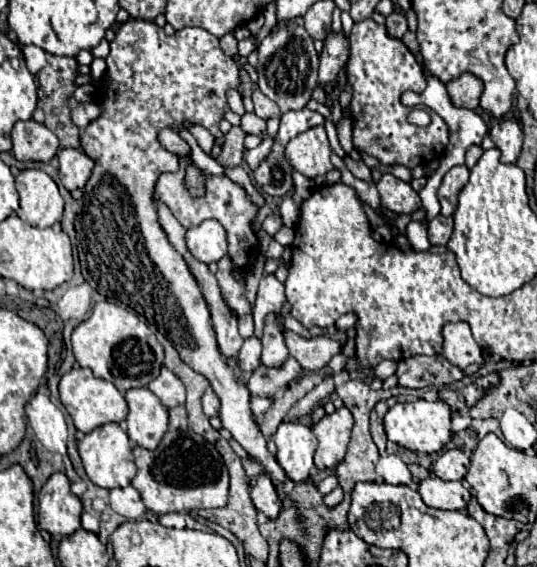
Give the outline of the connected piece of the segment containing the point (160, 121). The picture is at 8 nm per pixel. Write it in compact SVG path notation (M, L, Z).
M133 18L117 30L117 36L111 42L111 52L105 62L109 72L107 98L105 90L97 94L97 100L105 110L81 132L81 146L85 148L85 154L95 162L93 174L85 186L83 212L75 226L81 274L85 282L101 296L145 316L149 326L155 324L157 330L179 352L179 358L211 382L213 392L221 400L219 418L223 422L223 428L231 432L231 436L247 450L247 454L265 468L265 474L269 474L273 484L281 488L281 484L285 482L285 472L275 460L275 456L267 450L267 442L251 412L249 392L237 382L235 370L219 352L209 318L209 308L201 294L201 288L197 288L197 282L193 280L185 260L169 244L163 228L157 224L157 212L153 212L153 190L157 176L161 172L177 172L177 156L159 146L157 132L161 128L173 128L177 124L183 124L183 120L191 120L195 124L205 126L213 134L215 142L223 144L225 134L219 130L219 122L223 118L223 112L227 110L225 92L229 88L239 86L239 68L233 58L223 54L223 50L219 48L219 40L203 28L183 28L177 30L173 36L165 36L163 28L159 28L155 22Z

